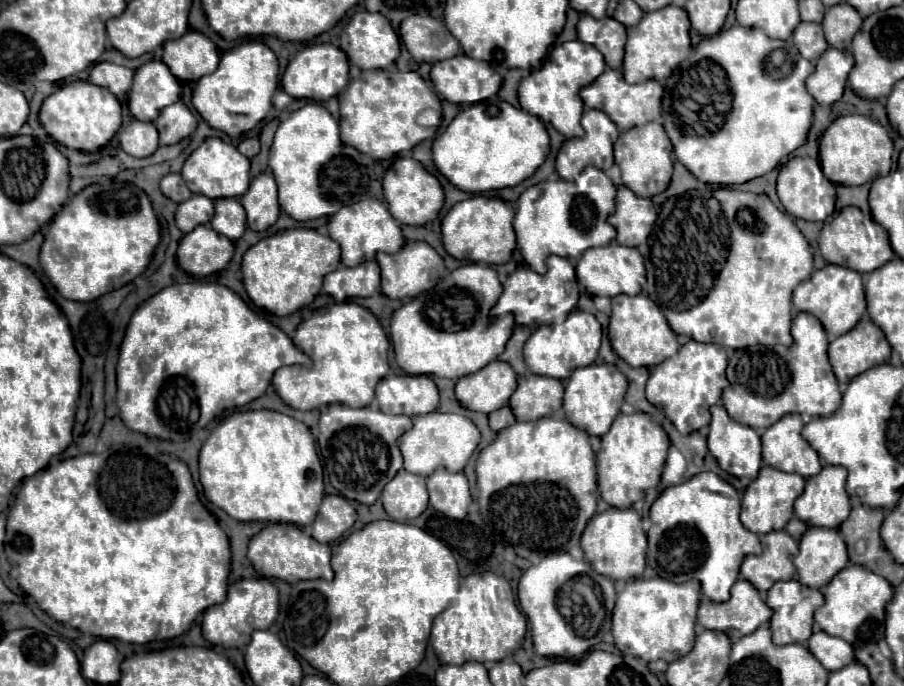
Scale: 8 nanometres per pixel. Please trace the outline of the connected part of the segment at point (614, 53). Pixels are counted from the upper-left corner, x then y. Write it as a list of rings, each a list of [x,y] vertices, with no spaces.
[[[581,16],[577,24],[577,34],[581,42],[593,44],[599,52],[603,52],[605,64],[609,68],[621,68],[623,64],[623,48],[625,48],[625,26],[613,18],[593,20],[593,16]]]

